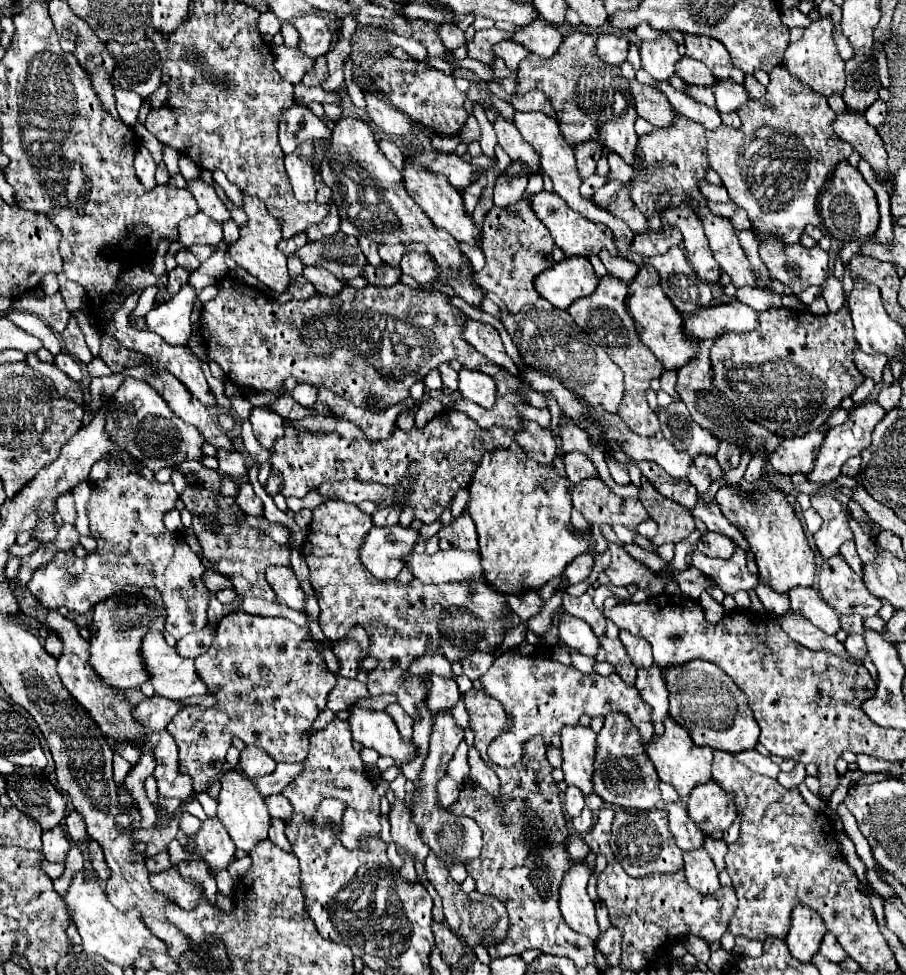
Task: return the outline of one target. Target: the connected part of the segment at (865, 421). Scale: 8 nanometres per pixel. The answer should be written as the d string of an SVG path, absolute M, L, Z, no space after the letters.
M865 402L857 408L853 408L849 412L849 418L841 424L841 426L835 426L827 432L827 438L825 438L825 444L821 448L821 454L815 462L815 468L807 474L807 478L811 482L831 482L835 480L839 474L841 474L841 466L851 458L851 456L859 456L861 450L865 450L869 444L871 444L871 432L873 428L877 426L877 422L885 416L885 410L877 404L877 402Z

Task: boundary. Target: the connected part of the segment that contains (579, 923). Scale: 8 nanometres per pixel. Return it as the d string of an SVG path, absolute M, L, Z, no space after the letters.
M573 862L563 876L559 888L559 908L563 920L575 930L591 940L597 940L599 926L595 920L595 906L587 896L587 882L589 882L589 868L583 862Z

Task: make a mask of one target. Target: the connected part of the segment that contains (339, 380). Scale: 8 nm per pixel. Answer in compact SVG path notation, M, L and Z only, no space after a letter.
M225 278L219 282L219 294L203 306L201 312L201 336L209 356L223 368L225 376L237 386L253 388L259 392L287 392L285 380L295 378L299 384L323 386L355 406L383 412L395 404L405 402L409 388L423 380L427 372L437 368L441 362L459 360L467 370L485 372L497 384L497 394L503 396L509 390L519 388L519 378L507 374L503 368L489 364L467 340L461 336L461 324L469 318L463 310L451 304L451 296L433 290L419 292L403 286L401 282L389 288L343 288L337 296L317 294L309 300L289 300L285 304L271 302L265 294L233 280Z

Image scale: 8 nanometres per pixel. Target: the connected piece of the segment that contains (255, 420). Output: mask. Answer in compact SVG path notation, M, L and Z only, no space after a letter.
M255 406L251 412L251 424L257 442L271 454L275 446L275 434L283 434L283 418L265 406Z

